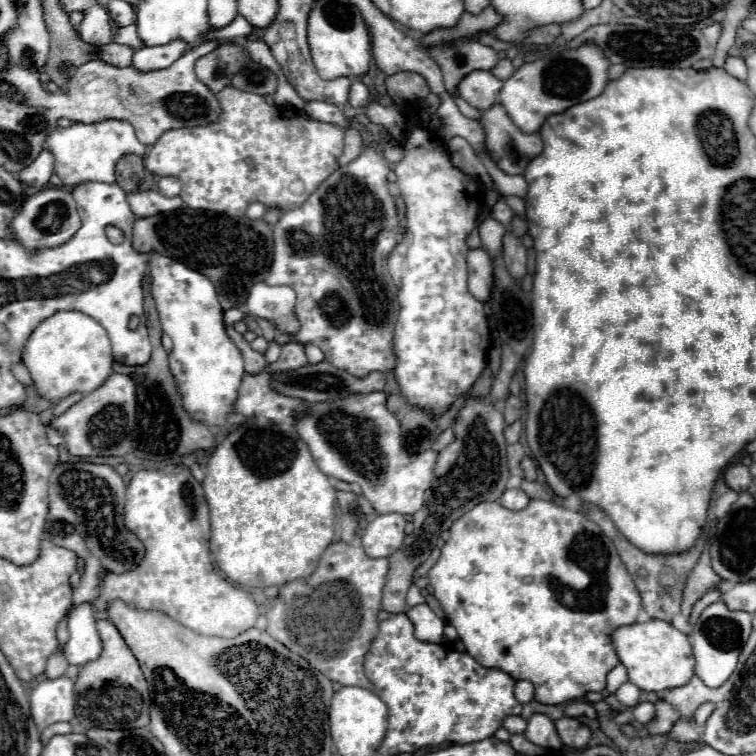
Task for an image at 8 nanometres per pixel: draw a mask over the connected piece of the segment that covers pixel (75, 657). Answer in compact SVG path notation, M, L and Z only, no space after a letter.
M89 603L79 605L69 615L69 641L65 645L65 655L71 665L85 665L101 653L101 639L97 637L95 615Z

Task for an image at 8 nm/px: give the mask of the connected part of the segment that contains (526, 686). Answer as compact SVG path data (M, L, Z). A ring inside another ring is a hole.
M529 681L515 683L515 697L519 703L529 703L533 699L533 685Z

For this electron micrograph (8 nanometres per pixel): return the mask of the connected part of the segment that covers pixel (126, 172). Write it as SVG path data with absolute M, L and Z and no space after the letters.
M127 155L117 163L117 183L125 189L125 191L135 191L141 181L145 177L145 169L143 169L143 161Z

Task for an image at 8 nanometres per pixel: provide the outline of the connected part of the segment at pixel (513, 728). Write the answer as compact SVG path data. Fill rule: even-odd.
M511 715L511 717L507 717L507 719L503 721L503 727L505 727L509 733L525 733L527 721L525 721L523 717L515 717L515 715Z

